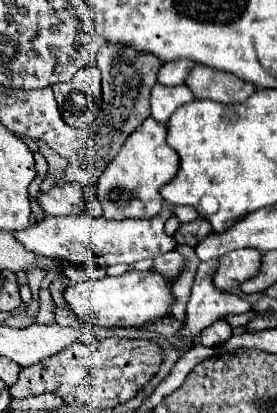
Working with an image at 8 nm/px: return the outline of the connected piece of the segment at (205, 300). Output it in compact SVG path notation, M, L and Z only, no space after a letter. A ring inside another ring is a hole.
M212 259L212 261L200 263L196 271L192 295L186 305L186 319L178 331L180 339L186 343L196 343L206 325L218 319L224 319L228 315L248 313L254 309L242 297L228 295L210 283L210 277L214 275L216 267L218 267L218 259Z

